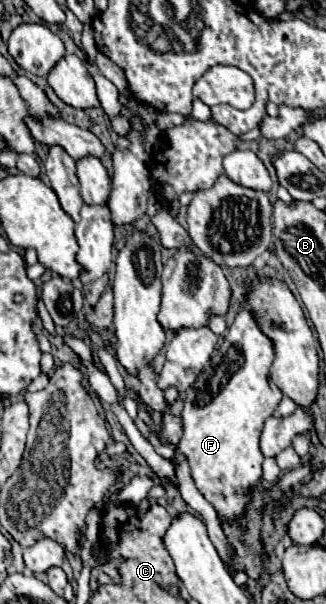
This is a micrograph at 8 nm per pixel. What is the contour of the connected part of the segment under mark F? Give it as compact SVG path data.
M241 310L219 350L211 356L209 368L183 394L183 438L175 444L175 454L181 454L189 462L197 490L217 510L223 524L239 526L239 518L251 502L251 490L263 476L259 436L265 418L273 414L283 396L269 380L273 358L271 340L259 332L251 312Z

